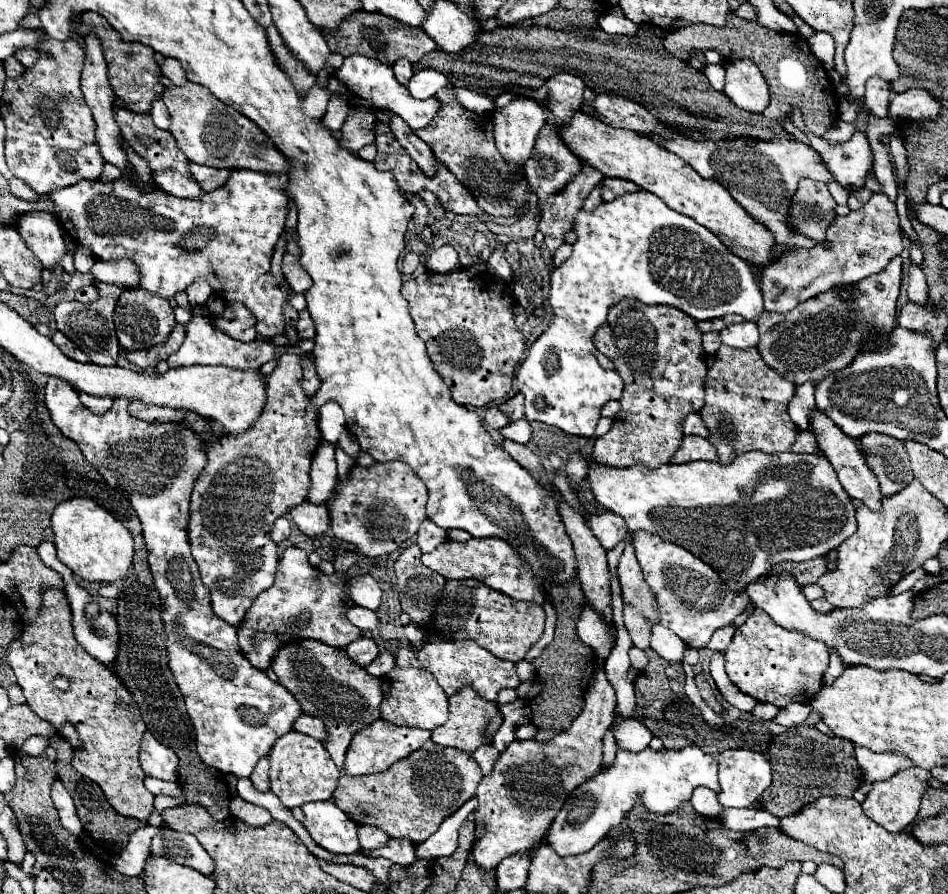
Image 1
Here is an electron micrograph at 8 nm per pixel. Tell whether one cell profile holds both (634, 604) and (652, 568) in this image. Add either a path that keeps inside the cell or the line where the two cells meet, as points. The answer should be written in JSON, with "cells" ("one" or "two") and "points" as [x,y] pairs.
{"cells":"two","points":[[631,540],[645,581],[655,592],[655,597],[658,599],[660,624]]}

